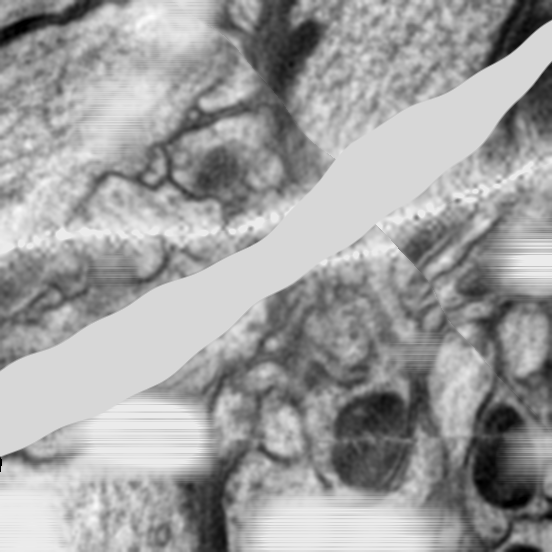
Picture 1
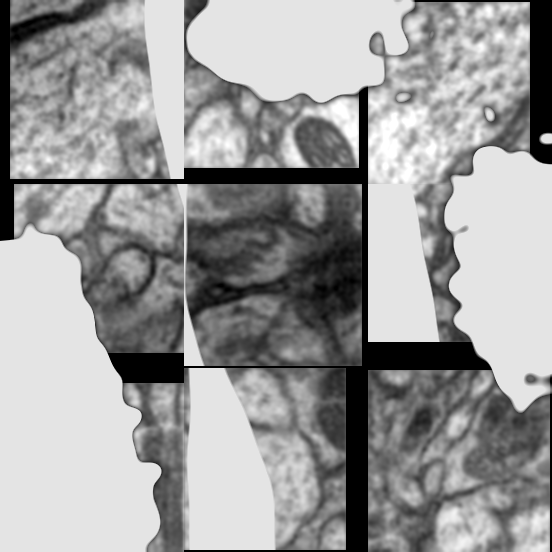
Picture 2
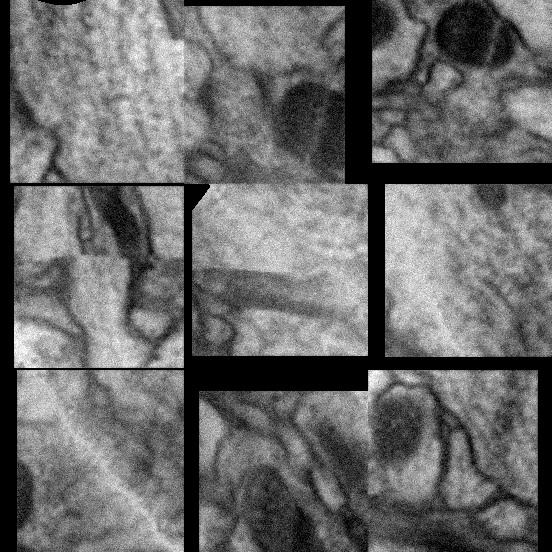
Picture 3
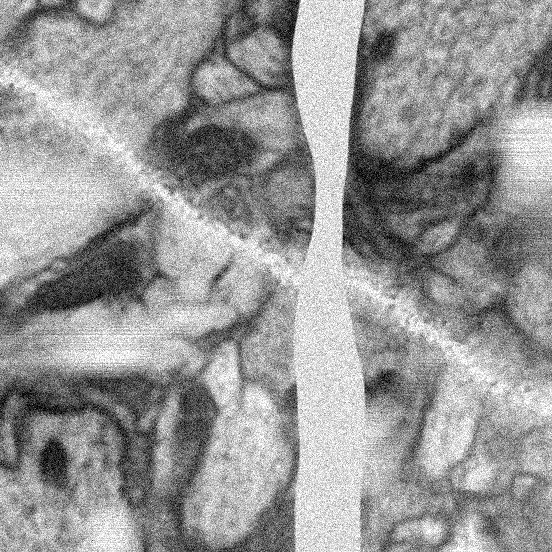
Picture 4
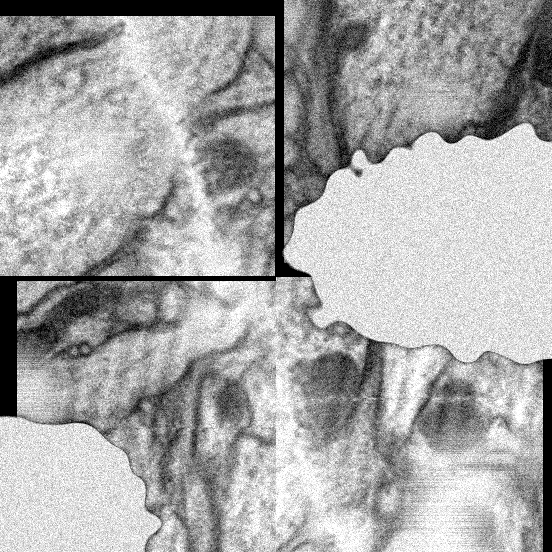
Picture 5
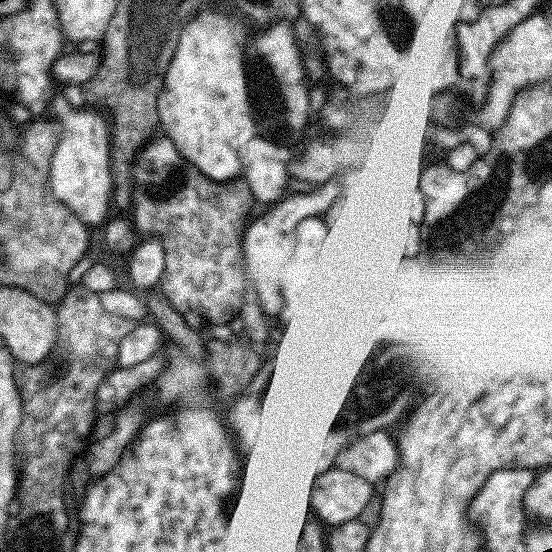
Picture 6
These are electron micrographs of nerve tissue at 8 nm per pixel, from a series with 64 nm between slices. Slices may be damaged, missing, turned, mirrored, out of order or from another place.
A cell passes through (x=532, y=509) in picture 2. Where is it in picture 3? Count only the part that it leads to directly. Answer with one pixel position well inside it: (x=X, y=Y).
(x=551, y=112)

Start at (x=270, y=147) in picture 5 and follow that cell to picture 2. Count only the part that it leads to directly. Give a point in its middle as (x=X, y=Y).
(x=232, y=326)

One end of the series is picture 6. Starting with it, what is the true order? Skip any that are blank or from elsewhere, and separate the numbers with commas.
6, 4, 5, 3, 1, 2

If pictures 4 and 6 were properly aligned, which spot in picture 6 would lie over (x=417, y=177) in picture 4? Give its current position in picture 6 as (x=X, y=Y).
(x=161, y=398)

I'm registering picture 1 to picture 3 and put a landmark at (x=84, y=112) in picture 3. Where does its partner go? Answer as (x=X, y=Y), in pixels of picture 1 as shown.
(x=71, y=152)

